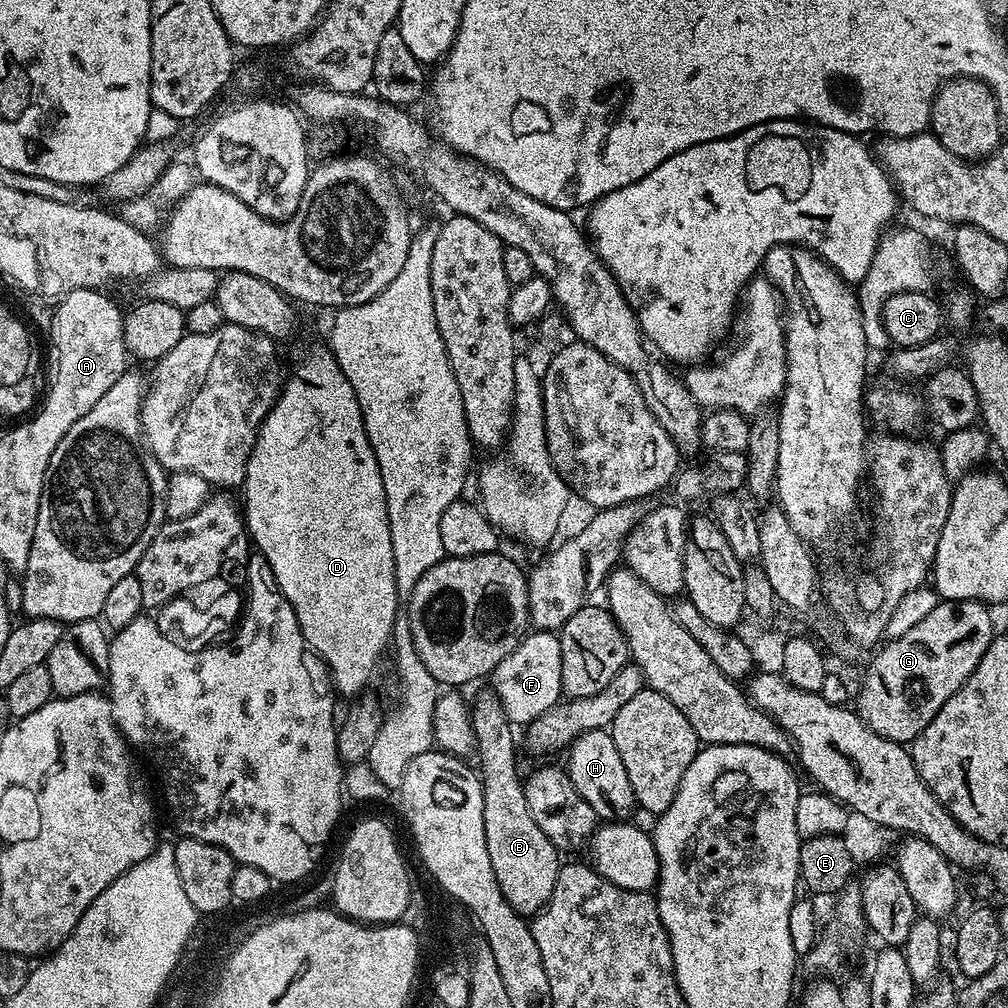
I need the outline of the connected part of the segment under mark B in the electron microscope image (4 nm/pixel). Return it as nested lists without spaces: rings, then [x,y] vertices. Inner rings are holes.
[[[485,690],[470,700],[472,729],[476,739],[475,755],[480,755],[478,775],[484,783],[482,814],[486,830],[486,850],[490,850],[490,866],[494,866],[494,878],[516,912],[530,916],[547,904],[553,893],[557,871],[561,866],[559,849],[530,814],[522,783],[522,774],[516,769],[516,736],[502,702],[495,692]]]

